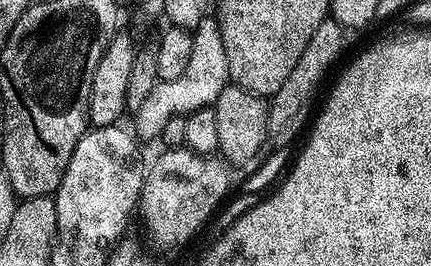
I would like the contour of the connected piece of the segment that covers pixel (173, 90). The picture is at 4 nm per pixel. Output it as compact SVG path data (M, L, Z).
M207 17L198 25L197 30L192 32L192 36L193 48L191 58L187 60L187 70L170 83L158 81L151 89L151 93L147 93L143 105L135 108L135 115L137 115L135 135L138 140L156 140L158 135L163 133L163 127L170 119L190 115L192 111L204 107L212 107L217 102L219 93L223 93L223 89L230 82L227 59L223 53L223 43L216 20Z

